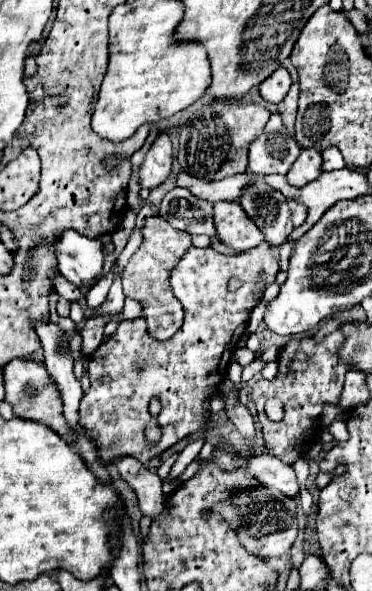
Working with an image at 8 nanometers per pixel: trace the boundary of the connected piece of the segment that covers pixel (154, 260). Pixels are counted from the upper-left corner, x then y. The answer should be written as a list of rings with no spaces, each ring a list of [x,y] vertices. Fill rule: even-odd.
[[[150,217],[146,219],[142,229],[142,245],[130,257],[124,269],[124,275],[122,275],[124,295],[136,299],[142,305],[146,323],[148,323],[148,335],[158,341],[170,339],[182,327],[182,307],[178,299],[174,297],[168,279],[170,279],[170,271],[180,261],[180,257],[188,251],[190,245],[192,243],[188,233],[170,227],[162,217]]]

